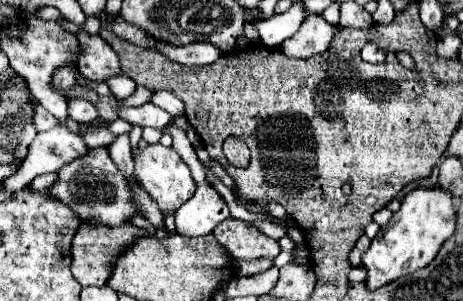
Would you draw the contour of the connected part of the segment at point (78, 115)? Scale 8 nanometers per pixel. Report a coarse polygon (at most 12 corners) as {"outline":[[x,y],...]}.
{"outline":[[68,97],[68,115],[78,123],[100,119],[96,107]]}

